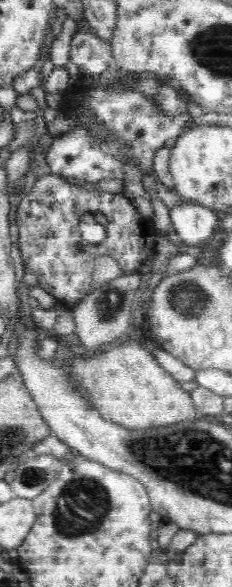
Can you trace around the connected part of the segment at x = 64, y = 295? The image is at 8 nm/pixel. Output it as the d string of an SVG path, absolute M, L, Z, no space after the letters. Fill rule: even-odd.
M53 173L38 176L38 181L31 189L30 195L20 200L16 223L19 230L18 246L24 261L25 269L37 276L37 288L51 294L59 303L69 308L75 307L93 290L93 272L95 258L110 256L119 264L125 275L139 271L143 264L156 252L157 230L153 222L142 213L137 212L132 200L121 198L121 194L107 194L101 190L85 190L65 182L65 178ZM102 214L107 219L107 236L99 244L91 244L81 238L78 222L83 215Z

